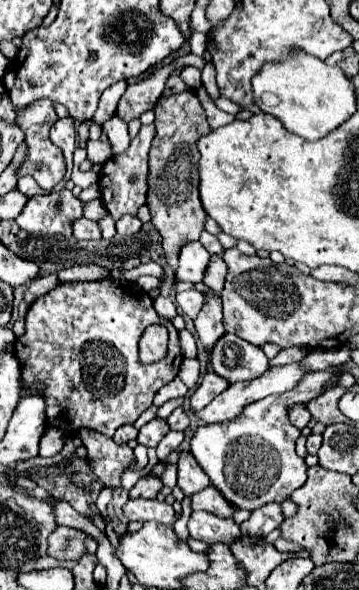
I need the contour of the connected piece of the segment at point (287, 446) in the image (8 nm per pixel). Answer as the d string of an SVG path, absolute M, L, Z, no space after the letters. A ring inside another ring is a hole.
M329 367L307 373L295 389L281 395L271 395L247 405L243 415L225 421L223 425L203 425L191 439L191 453L201 469L211 479L211 485L235 507L253 511L269 501L285 501L289 493L299 489L307 479L307 465L295 453L295 441L301 435L287 419L293 405L305 405L319 397L327 387L339 383L343 369Z

